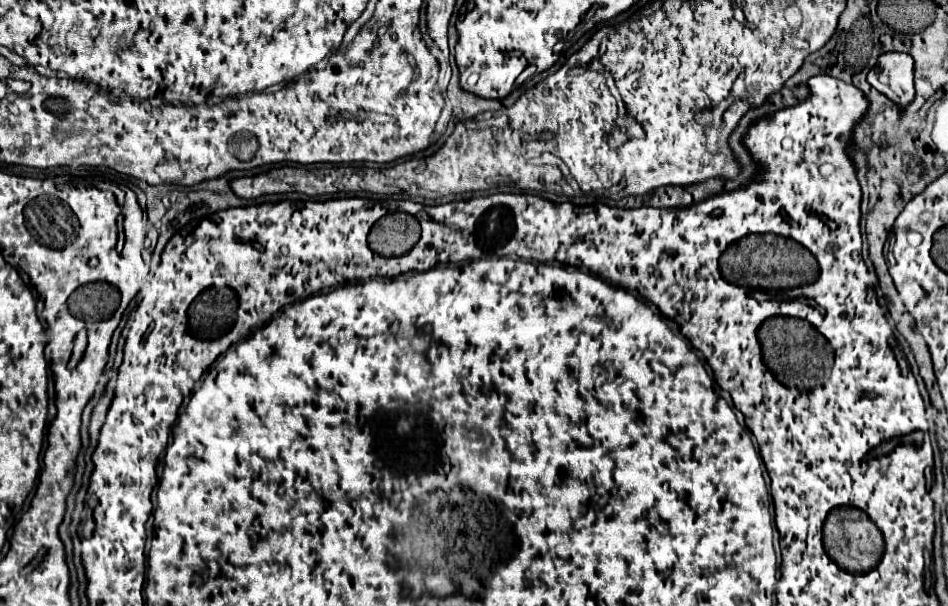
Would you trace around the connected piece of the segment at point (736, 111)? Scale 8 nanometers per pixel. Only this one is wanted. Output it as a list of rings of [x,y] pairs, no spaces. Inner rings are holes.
[[[735,99],[734,105],[730,106],[723,115],[724,131],[733,131],[741,117],[748,111],[748,103],[744,100]]]

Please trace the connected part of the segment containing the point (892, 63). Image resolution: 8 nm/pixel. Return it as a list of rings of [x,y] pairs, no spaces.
[[[882,53],[878,65],[870,69],[868,83],[898,105],[914,99],[914,59],[908,53]]]

